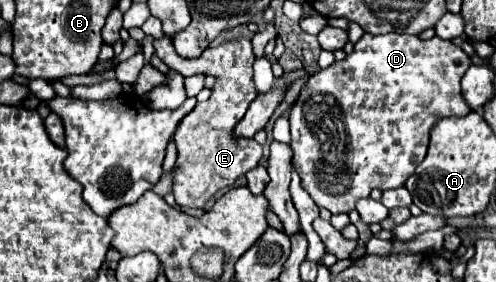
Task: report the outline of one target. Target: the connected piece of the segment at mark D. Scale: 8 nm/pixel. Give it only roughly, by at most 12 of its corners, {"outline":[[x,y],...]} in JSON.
{"outline":[[364,34],[290,110],[316,206],[404,186],[466,116],[450,40]]}

